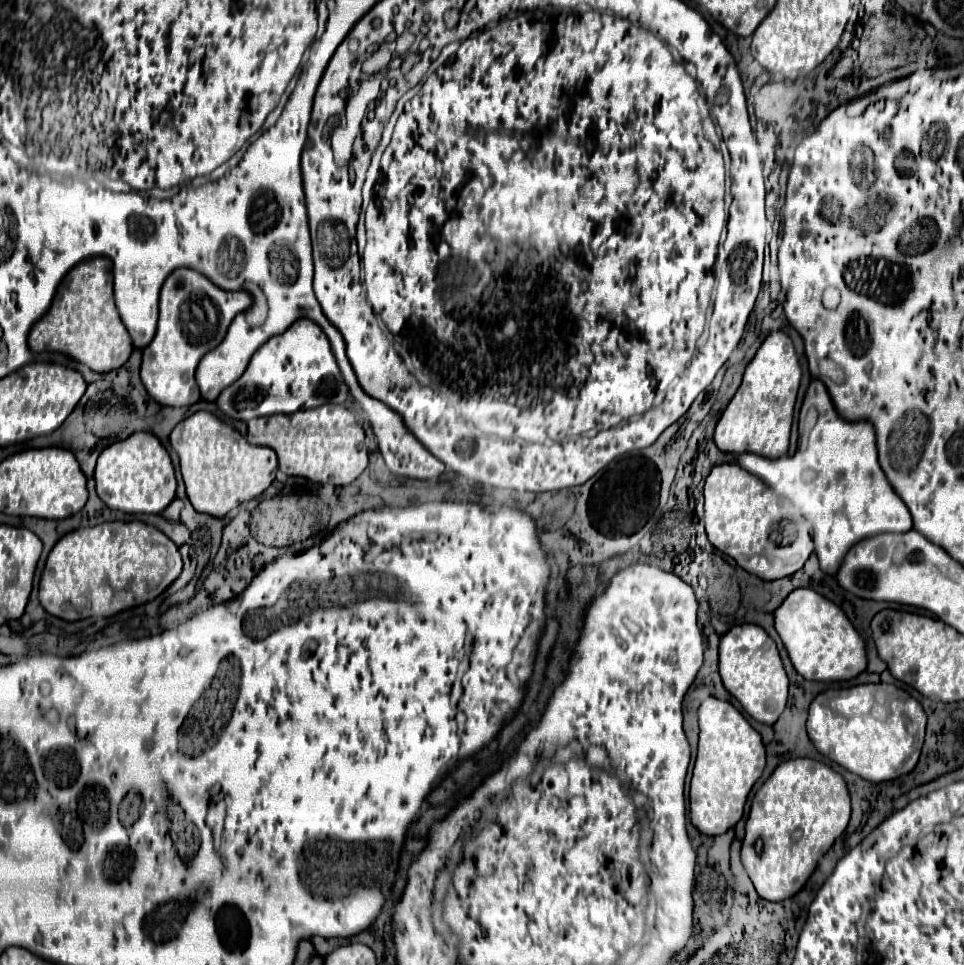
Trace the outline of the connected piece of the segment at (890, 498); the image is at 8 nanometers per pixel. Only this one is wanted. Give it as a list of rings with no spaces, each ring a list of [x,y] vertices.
[[[812,379],[806,391],[804,409],[810,407],[818,411],[818,421],[808,435],[806,449],[798,449],[794,457],[774,461],[758,455],[740,455],[738,463],[802,511],[814,527],[814,545],[822,571],[836,575],[846,551],[856,541],[876,533],[906,533],[912,529],[912,517],[878,463],[874,427],[868,421],[840,419],[820,379]]]

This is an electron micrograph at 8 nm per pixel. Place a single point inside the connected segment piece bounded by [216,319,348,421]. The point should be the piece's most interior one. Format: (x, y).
(295, 370)

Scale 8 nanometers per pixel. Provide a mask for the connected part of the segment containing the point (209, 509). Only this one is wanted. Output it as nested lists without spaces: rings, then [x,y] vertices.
[[[198,411],[180,421],[170,433],[170,445],[180,457],[186,493],[198,513],[224,517],[240,503],[264,493],[276,479],[276,453],[270,447],[250,445],[234,427],[208,411]]]

